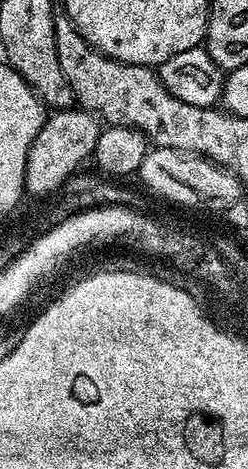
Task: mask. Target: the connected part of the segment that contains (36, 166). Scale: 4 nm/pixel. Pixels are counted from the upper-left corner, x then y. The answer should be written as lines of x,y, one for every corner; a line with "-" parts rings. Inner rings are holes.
77,106
58,109
47,114
43,127
38,130
28,149
25,194
49,196
57,192
62,184
81,168
78,166
93,156
103,130
103,124
94,112
79,109

